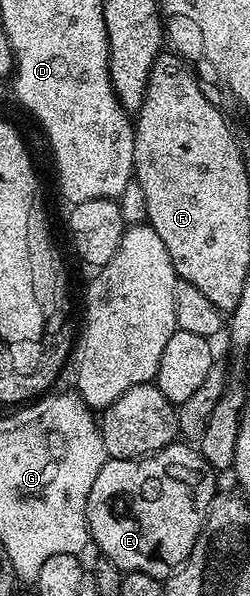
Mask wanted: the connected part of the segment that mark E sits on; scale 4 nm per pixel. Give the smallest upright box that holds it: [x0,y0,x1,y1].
[86,441,218,580]

